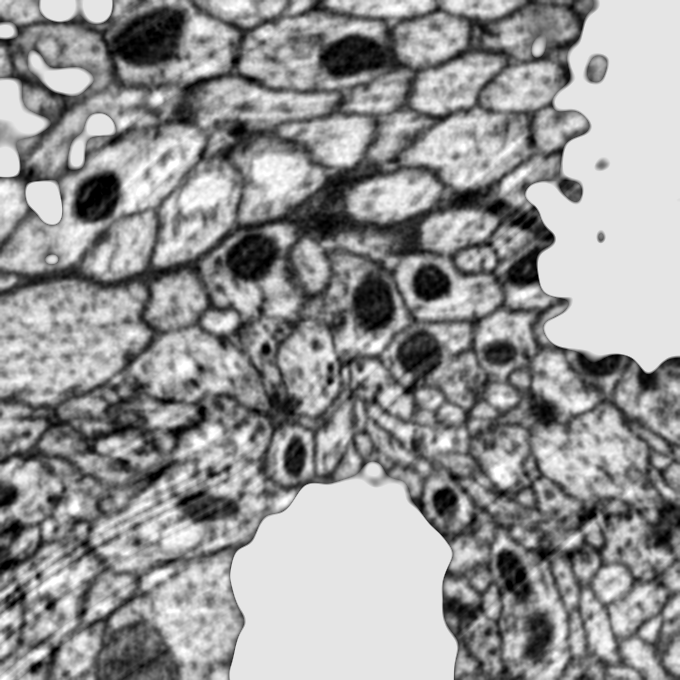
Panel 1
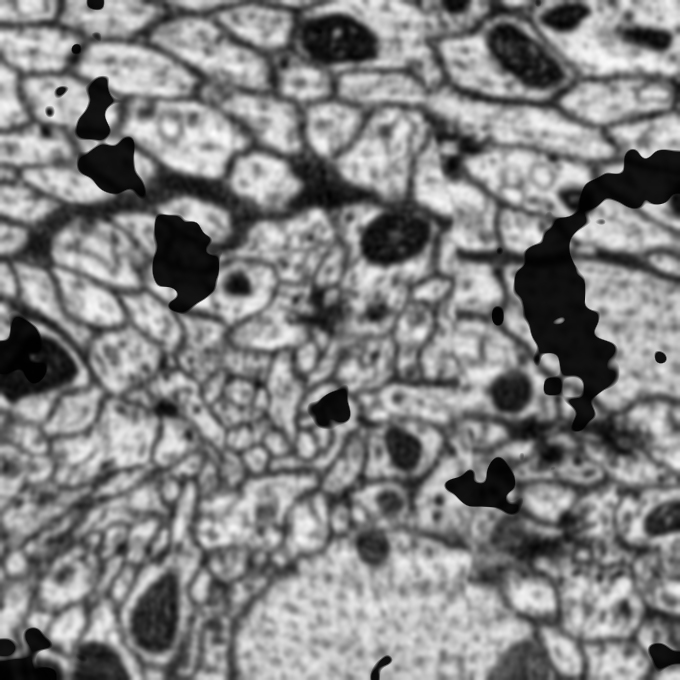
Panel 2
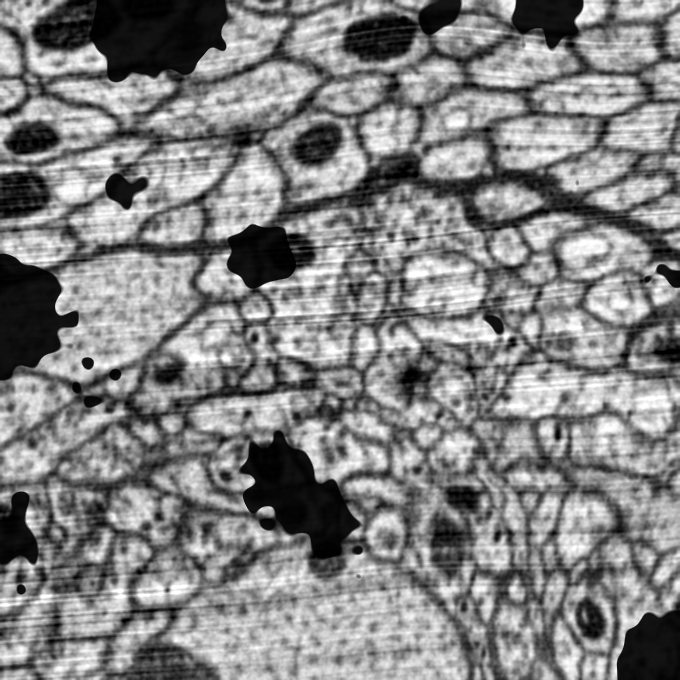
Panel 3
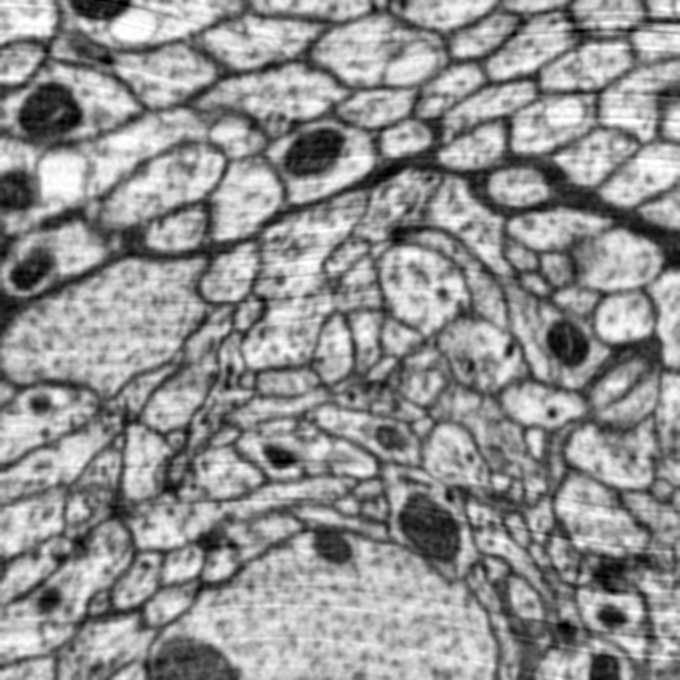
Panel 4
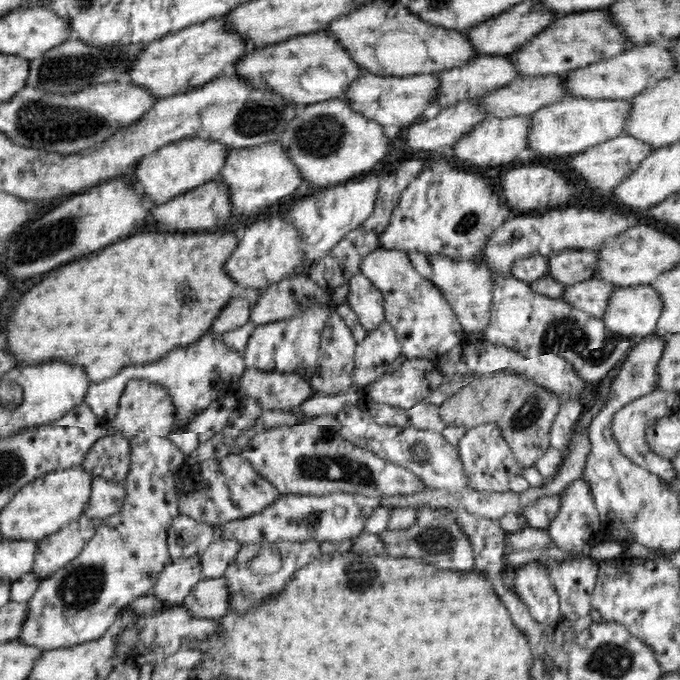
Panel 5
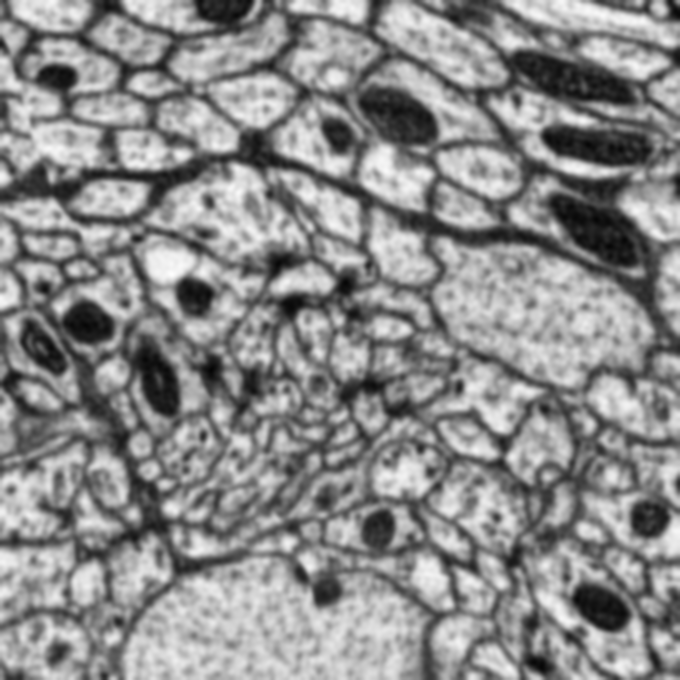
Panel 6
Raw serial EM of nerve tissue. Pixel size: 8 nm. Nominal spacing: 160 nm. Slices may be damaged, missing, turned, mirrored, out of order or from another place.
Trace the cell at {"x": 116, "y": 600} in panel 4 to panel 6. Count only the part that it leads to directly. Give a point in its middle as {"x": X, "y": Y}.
{"x": 491, "y": 569}

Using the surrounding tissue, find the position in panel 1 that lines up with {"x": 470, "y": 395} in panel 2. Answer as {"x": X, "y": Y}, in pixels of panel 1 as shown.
{"x": 217, "y": 385}

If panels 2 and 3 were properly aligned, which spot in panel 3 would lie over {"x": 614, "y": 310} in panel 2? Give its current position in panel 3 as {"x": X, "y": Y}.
{"x": 78, "y": 303}

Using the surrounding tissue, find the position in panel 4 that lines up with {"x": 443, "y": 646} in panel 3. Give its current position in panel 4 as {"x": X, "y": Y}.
{"x": 448, "y": 627}

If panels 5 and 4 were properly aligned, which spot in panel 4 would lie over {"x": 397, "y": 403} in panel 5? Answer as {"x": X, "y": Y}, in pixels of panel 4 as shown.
{"x": 404, "y": 387}

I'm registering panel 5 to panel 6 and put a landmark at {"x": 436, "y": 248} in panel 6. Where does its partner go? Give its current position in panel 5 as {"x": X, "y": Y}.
{"x": 250, "y": 232}

